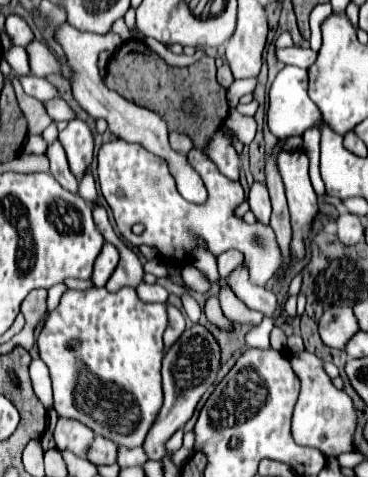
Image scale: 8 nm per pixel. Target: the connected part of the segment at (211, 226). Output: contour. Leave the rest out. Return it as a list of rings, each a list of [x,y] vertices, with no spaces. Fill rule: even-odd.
[[[113,139],[99,149],[97,155],[97,177],[101,185],[101,193],[107,205],[113,209],[115,223],[121,235],[131,245],[153,245],[159,249],[165,263],[183,267],[189,263],[191,247],[195,245],[197,237],[207,241],[207,247],[213,255],[225,253],[229,249],[237,249],[245,255],[245,265],[251,271],[251,281],[257,285],[265,285],[275,269],[281,265],[281,251],[275,243],[273,229],[269,225],[247,225],[241,217],[233,215],[237,207],[237,195],[245,195],[239,181],[231,181],[217,171],[217,167],[205,157],[201,149],[191,149],[187,155],[193,169],[201,175],[209,199],[205,205],[191,205],[185,201],[179,191],[173,191],[173,177],[169,173],[167,163],[161,157],[151,155],[137,143],[127,143],[121,139]],[[207,207],[221,207],[221,209],[207,209]],[[143,223],[145,233],[133,235],[131,225]]]

